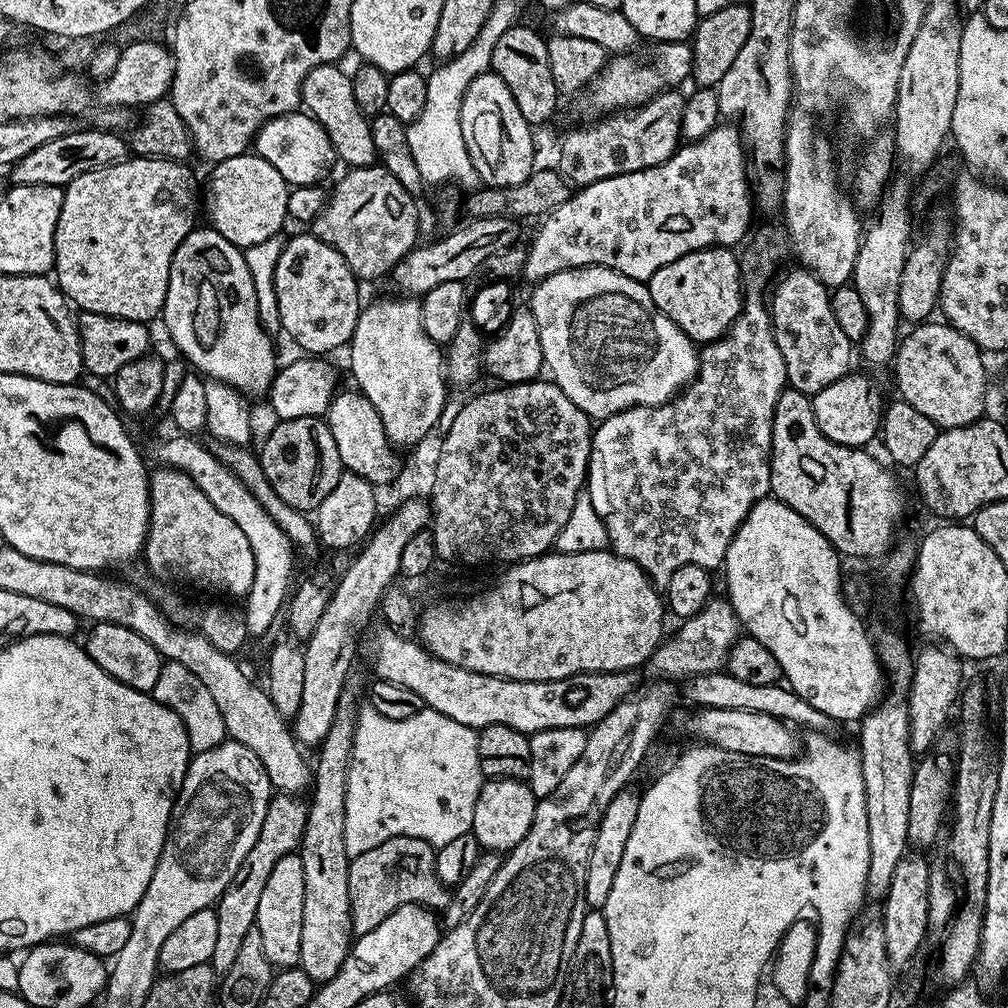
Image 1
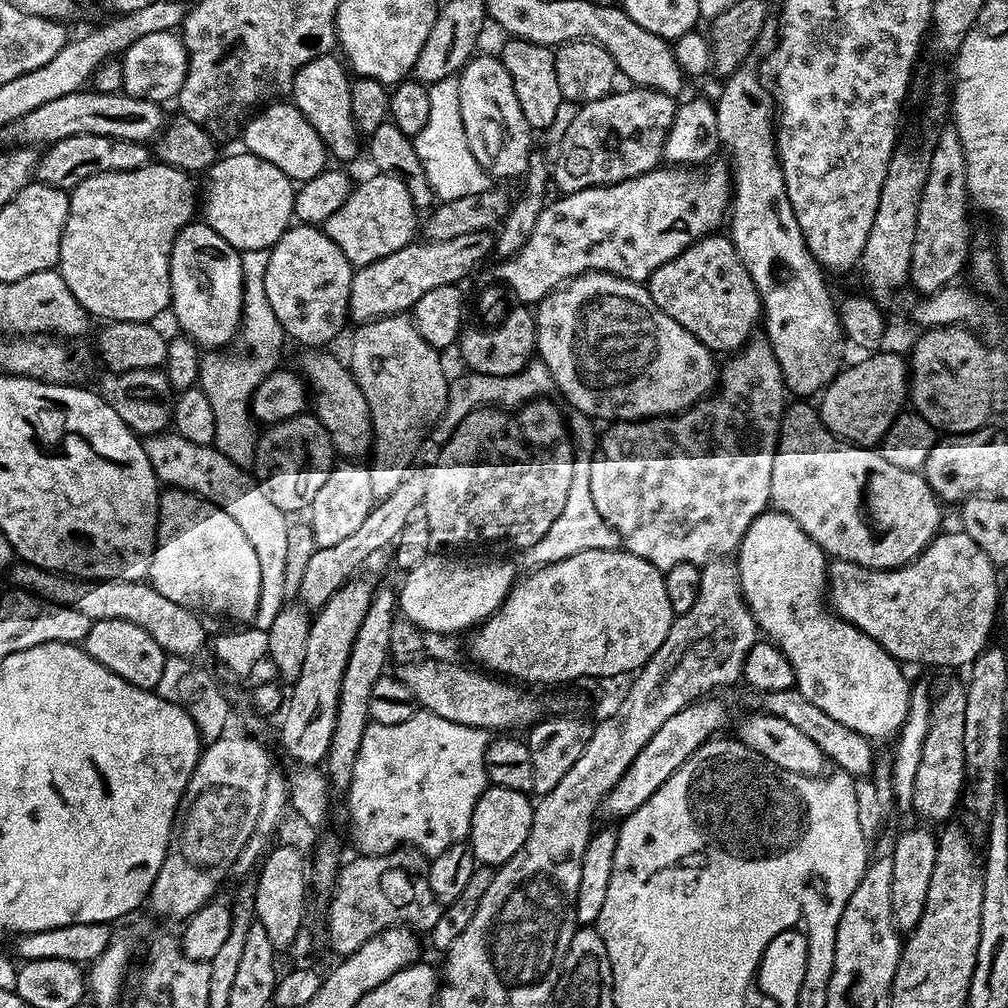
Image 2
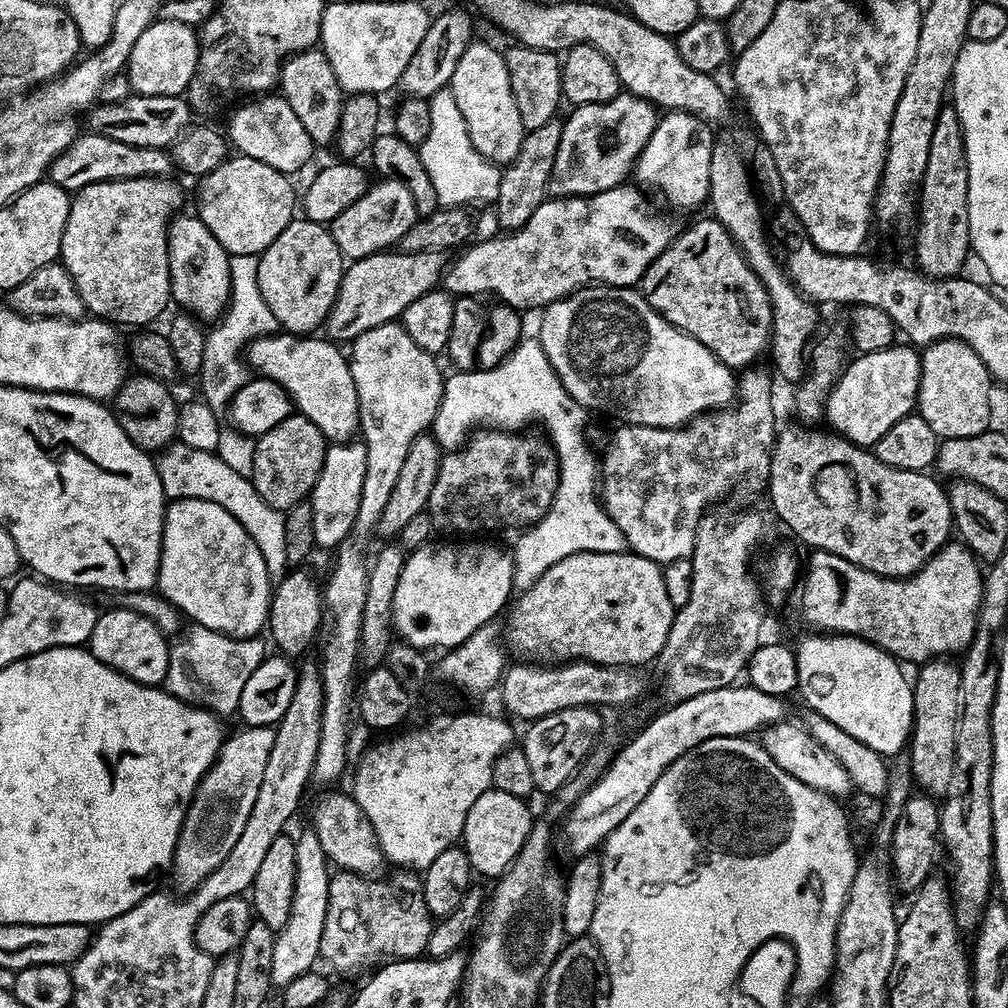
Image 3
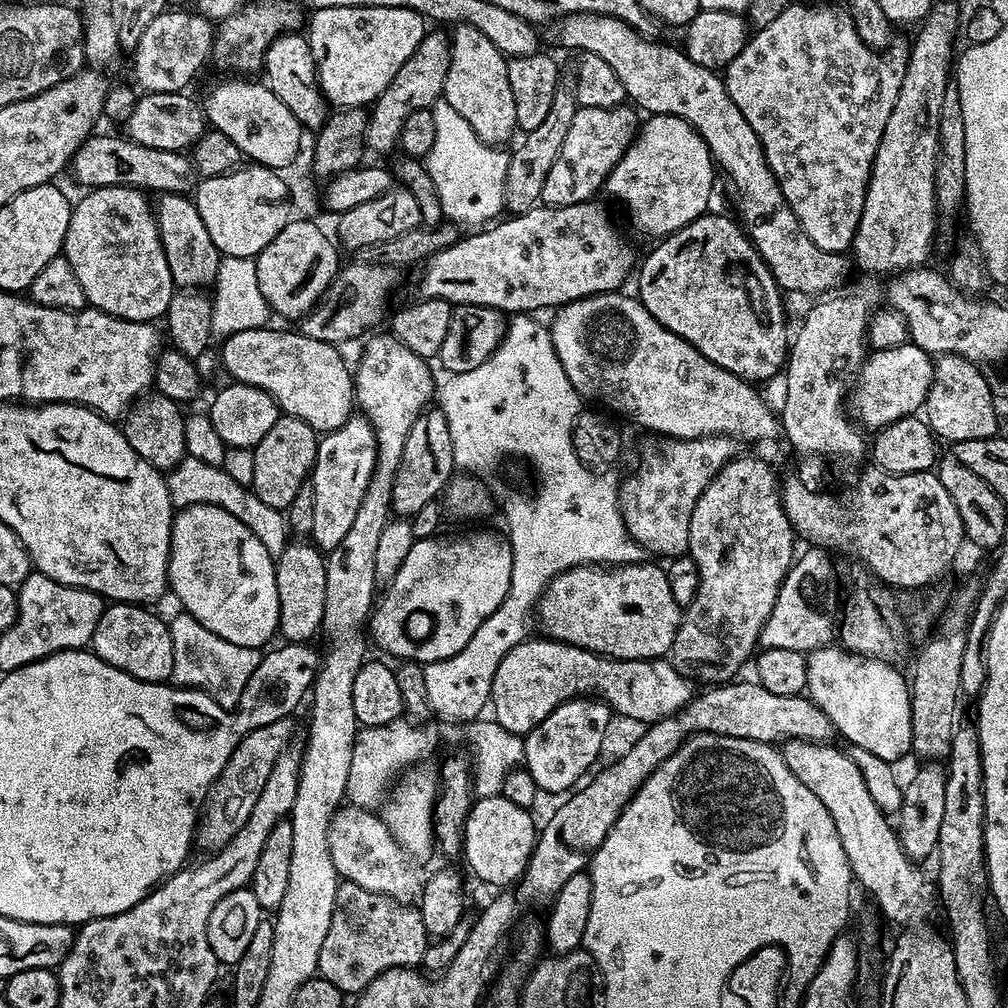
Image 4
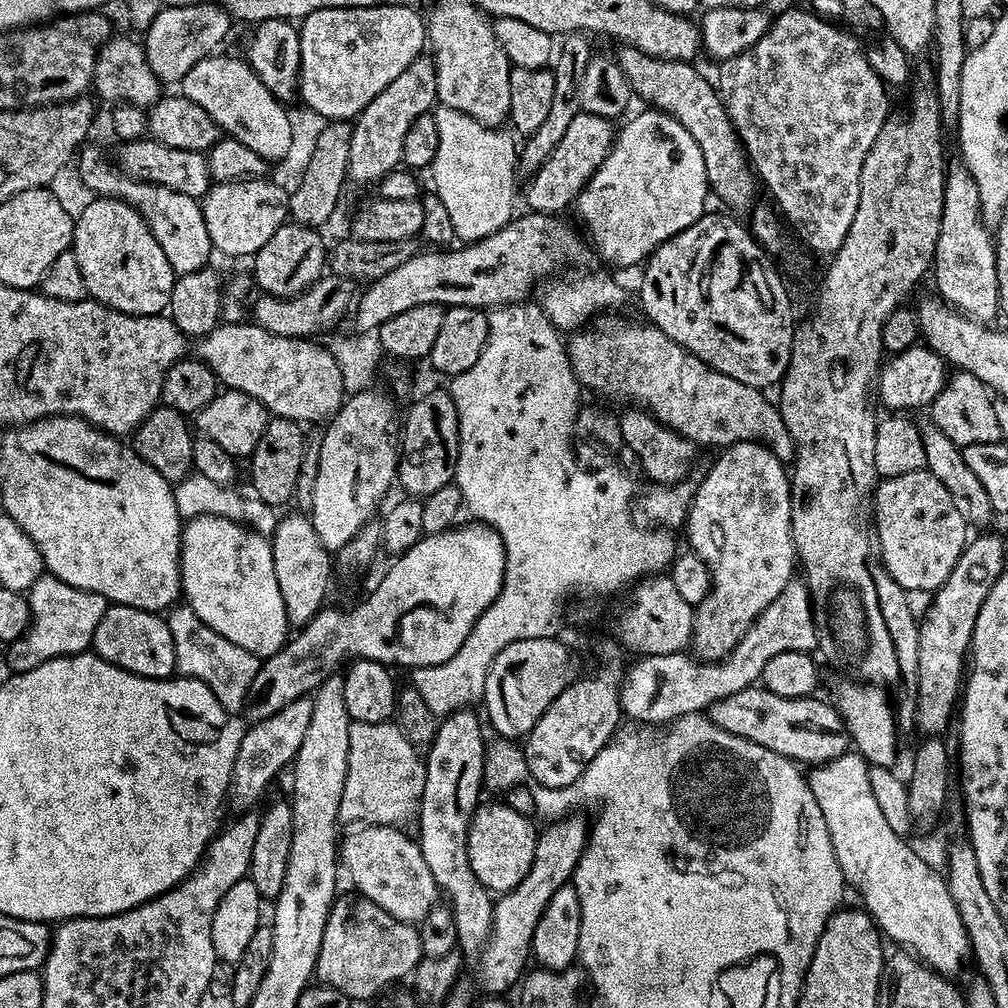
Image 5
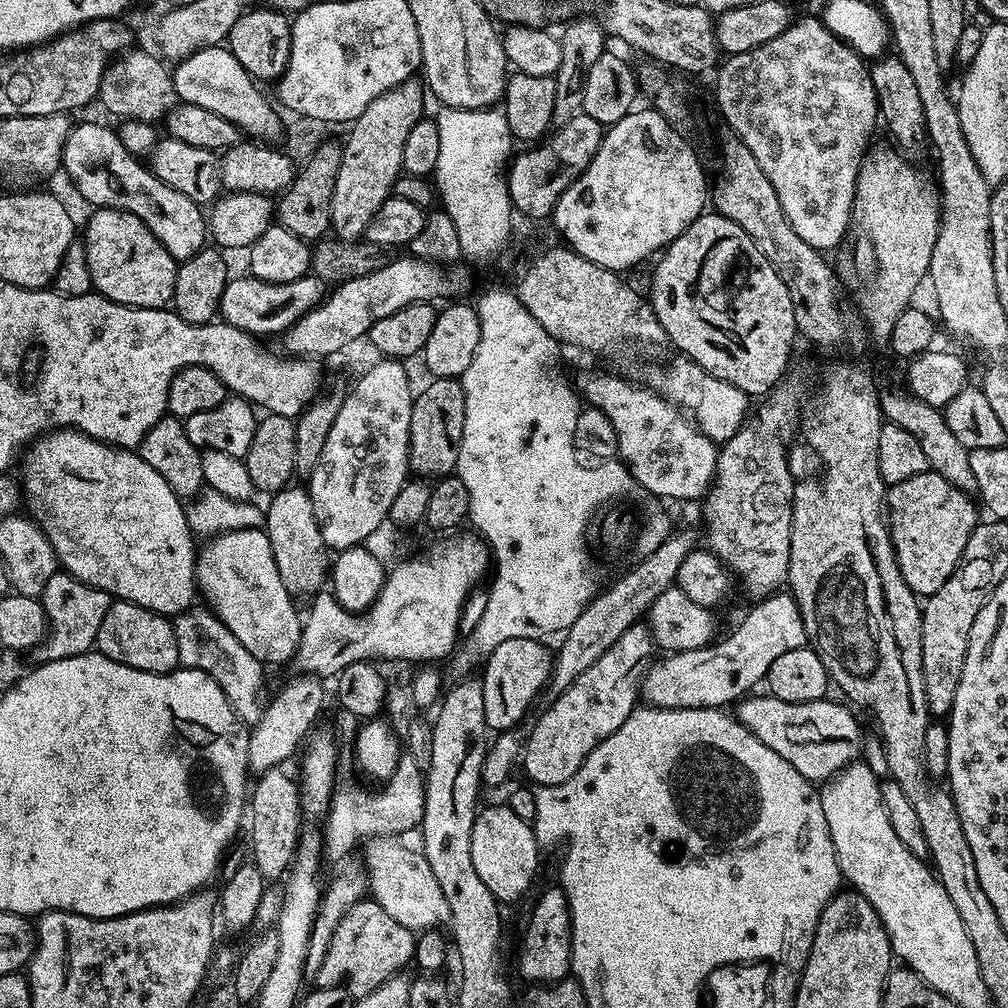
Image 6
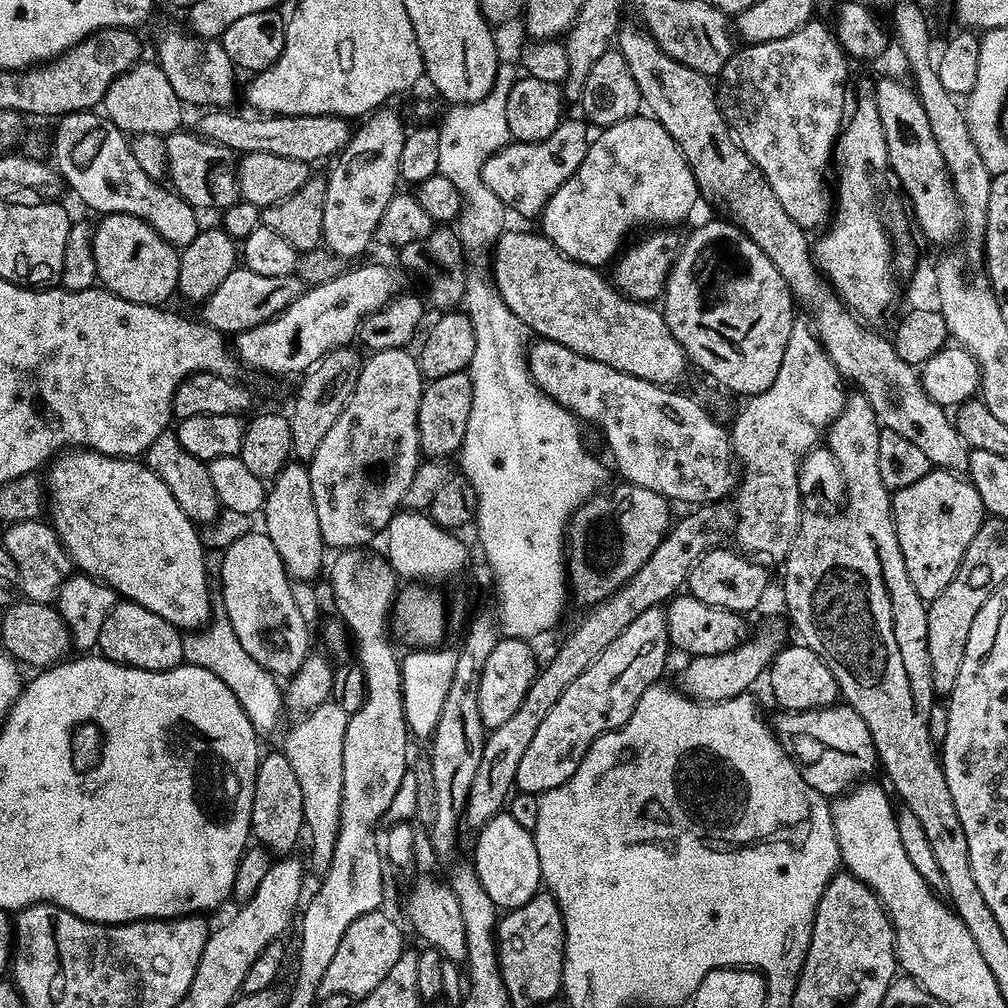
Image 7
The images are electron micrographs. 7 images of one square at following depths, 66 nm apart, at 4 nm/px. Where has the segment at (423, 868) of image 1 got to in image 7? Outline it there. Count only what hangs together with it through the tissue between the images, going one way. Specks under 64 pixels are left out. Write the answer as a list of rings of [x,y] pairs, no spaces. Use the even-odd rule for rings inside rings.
[[[377,910],[370,914],[362,914],[362,918],[354,918],[350,926],[346,926],[346,934],[342,934],[342,942],[338,942],[338,950],[334,958],[330,958],[330,966],[326,966],[326,974],[322,974],[320,996],[330,994],[346,994],[353,998],[363,998],[386,978],[394,962],[406,950],[404,936],[400,928],[384,913]]]

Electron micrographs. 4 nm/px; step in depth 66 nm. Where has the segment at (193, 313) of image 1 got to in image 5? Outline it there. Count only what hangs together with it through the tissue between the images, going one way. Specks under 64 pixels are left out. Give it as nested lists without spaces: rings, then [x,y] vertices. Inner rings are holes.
[[[81,147],[78,153],[81,182],[96,196],[109,196],[138,210],[140,217],[150,226],[154,238],[158,238],[158,246],[162,246],[166,262],[170,262],[173,272],[198,271],[209,263],[208,259],[214,256],[214,249],[197,200],[186,194],[178,194],[178,190],[170,190],[166,186],[130,178],[119,164],[104,157],[102,149],[88,147]]]

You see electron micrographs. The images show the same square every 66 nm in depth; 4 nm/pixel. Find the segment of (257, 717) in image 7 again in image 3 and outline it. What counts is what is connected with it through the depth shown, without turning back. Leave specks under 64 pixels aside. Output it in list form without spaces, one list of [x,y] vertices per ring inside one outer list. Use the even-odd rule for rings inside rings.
[[[193,623],[183,629],[178,639],[168,649],[167,672],[162,685],[164,690],[193,707],[206,708],[221,718],[227,718],[239,704],[241,707],[250,686],[250,676],[267,659],[265,639],[260,636],[234,639]]]

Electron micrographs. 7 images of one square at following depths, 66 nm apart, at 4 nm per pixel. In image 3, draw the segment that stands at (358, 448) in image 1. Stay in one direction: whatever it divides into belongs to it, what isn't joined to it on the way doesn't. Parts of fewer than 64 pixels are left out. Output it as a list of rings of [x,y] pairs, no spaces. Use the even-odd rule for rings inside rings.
[[[273,334],[263,336],[248,343],[246,363],[253,373],[265,380],[278,382],[282,390],[292,399],[295,411],[299,415],[310,418],[318,430],[322,430],[325,441],[333,444],[347,444],[357,435],[360,426],[358,410],[358,394],[354,390],[354,378],[348,368],[349,357],[339,352],[337,345],[327,338],[319,338],[312,334]]]

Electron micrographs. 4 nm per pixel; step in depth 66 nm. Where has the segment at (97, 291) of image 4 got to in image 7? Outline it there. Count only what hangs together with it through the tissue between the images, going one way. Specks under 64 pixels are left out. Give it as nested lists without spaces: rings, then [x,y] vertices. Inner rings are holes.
[[[110,212],[101,220],[104,221],[100,225],[97,223],[92,233],[97,281],[118,298],[126,298],[126,302],[157,306],[168,302],[164,300],[170,299],[177,291],[180,252],[171,244],[167,244],[146,222],[142,222],[130,214]]]

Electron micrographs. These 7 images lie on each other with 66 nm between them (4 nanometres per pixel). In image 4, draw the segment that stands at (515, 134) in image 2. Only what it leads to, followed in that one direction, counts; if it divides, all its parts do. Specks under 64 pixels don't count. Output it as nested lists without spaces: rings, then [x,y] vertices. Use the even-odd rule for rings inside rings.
[[[455,25],[451,29],[450,39],[452,42],[450,70],[446,70],[443,100],[450,106],[454,106],[454,110],[458,110],[458,114],[462,114],[462,118],[466,118],[466,122],[470,122],[470,130],[474,130],[474,134],[478,134],[478,138],[482,138],[482,142],[493,146],[507,145],[506,142],[511,138],[512,132],[517,131],[514,94],[510,90],[510,78],[508,77],[508,60],[494,46],[493,42],[490,42],[485,34],[482,34],[481,30],[475,29],[473,25]]]

